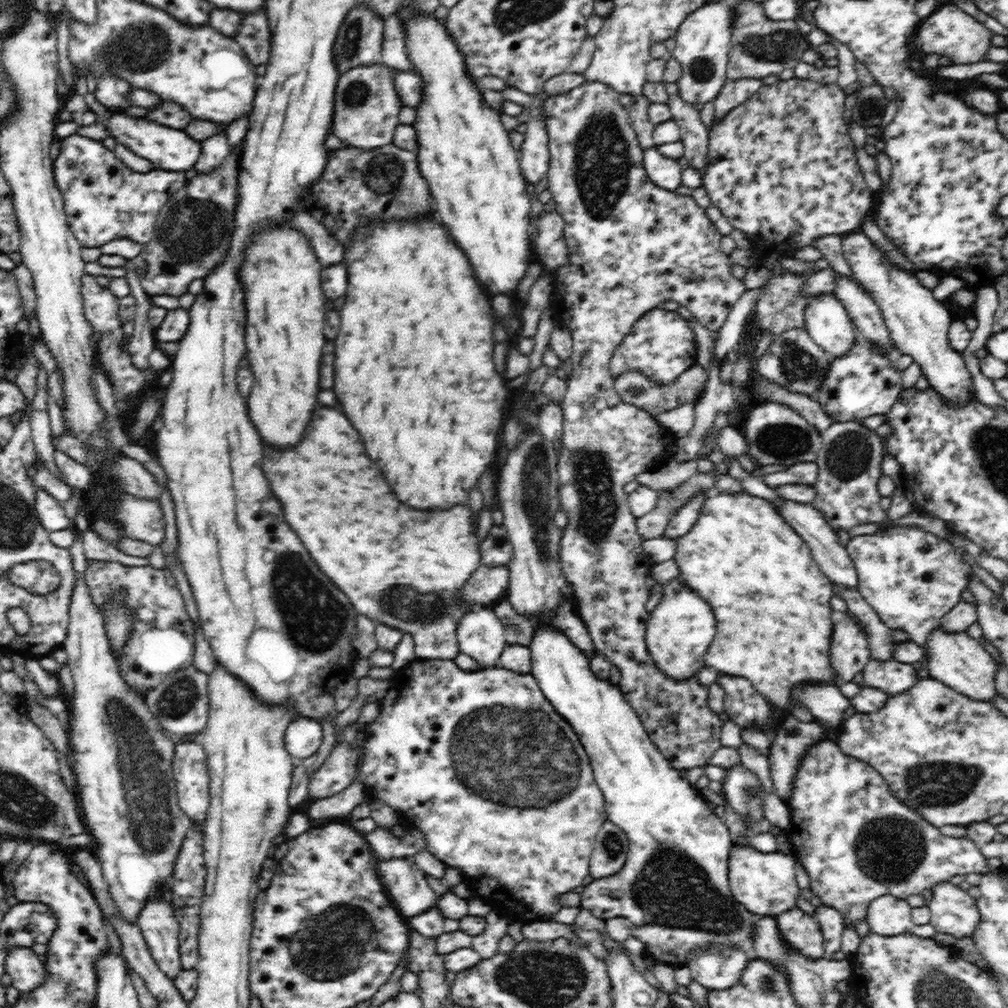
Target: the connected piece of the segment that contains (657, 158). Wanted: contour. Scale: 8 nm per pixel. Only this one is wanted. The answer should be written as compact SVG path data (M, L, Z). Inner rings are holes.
M656 147L643 149L643 165L656 186L675 191L681 185L683 170L680 164L677 160L666 158Z

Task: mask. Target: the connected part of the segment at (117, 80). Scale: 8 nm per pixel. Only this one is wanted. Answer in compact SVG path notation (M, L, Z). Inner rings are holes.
M104 75L96 78L97 87L94 96L108 109L125 111L131 106L126 101L126 94L130 92L130 84L122 77L114 75Z

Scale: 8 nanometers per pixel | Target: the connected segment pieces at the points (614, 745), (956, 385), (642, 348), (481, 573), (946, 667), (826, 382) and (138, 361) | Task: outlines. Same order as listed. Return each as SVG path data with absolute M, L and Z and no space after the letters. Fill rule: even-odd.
M554 626L552 630L542 627L533 632L531 643L528 647L531 652L530 674L536 679L540 691L542 691L544 697L552 703L556 712L560 713L560 716L563 716L571 724L571 727L578 735L580 742L587 752L589 765L593 771L596 784L598 784L605 798L604 811L607 815L606 820L622 828L629 840L629 851L624 866L615 875L594 879L590 884L586 885L584 887L584 892L581 893L581 906L590 911L592 915L597 916L598 919L603 919L604 921L617 918L617 916L626 918L634 927L633 937L637 938L644 945L644 954L650 956L656 963L664 963L670 965L670 967L674 969L683 966L686 967L690 950L696 947L726 945L738 946L744 951L749 951L749 946L752 944L752 938L754 938L755 935L756 922L759 916L755 916L752 912L746 910L746 908L744 908L742 904L737 903L734 896L732 896L732 890L729 885L728 861L730 860L731 848L734 844L724 819L718 818L718 814L716 814L718 811L710 810L710 808L706 806L706 802L702 800L702 795L698 794L698 790L694 792L694 787L690 786L690 783L688 783L686 779L680 778L680 772L671 767L667 757L665 757L650 740L644 728L643 721L640 720L639 714L636 714L635 709L633 709L632 705L626 700L625 695L612 683L599 679L594 675L594 672L590 669L588 657L564 635L563 631L557 626Z
M861 230L846 234L842 252L851 266L853 278L857 278L859 285L871 294L878 305L895 348L912 356L914 362L920 365L924 376L930 380L930 386L945 406L956 407L958 410L970 406L976 400L975 388L966 361L949 343L948 329L953 318L948 308L918 281L915 272L894 265L884 255L884 251Z
M656 307L634 323L632 330L616 347L609 367L614 378L628 371L640 371L645 378L654 381L656 386L668 386L696 362L697 346L689 322L676 311Z
M481 565L471 575L468 588L464 588L464 600L468 604L491 607L504 597L509 586L508 565Z
M932 630L928 650L934 652L928 660L927 669L929 676L939 680L956 693L962 693L966 697L976 701L992 702L997 696L994 676L996 676L997 662L991 654L982 647L979 639L968 636L966 632L940 632Z
M859 336L844 356L831 359L829 369L812 398L822 404L835 423L848 420L860 422L878 414L887 415L902 390L902 371L892 367L892 358L880 351L874 351Z
M127 260L124 269L126 269L125 277L131 288L131 295L136 299L134 332L129 340L128 352L134 366L143 371L149 366L150 352L156 349L155 327L150 324L148 318L148 312L153 304L150 295L142 287L134 260Z

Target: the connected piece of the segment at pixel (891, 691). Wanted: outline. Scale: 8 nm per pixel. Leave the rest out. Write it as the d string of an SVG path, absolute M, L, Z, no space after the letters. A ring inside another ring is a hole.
M870 659L864 666L863 686L877 688L885 695L896 696L910 690L919 681L919 671L906 664L894 660L880 661Z

